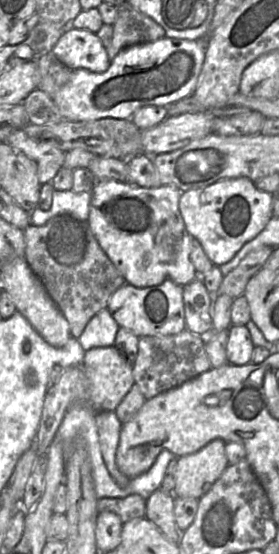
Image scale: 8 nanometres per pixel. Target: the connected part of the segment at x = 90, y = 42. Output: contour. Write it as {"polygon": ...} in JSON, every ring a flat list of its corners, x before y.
{"polygon":[[69,28,52,48,51,55,70,70,105,72,110,60,97,35,88,30]]}

